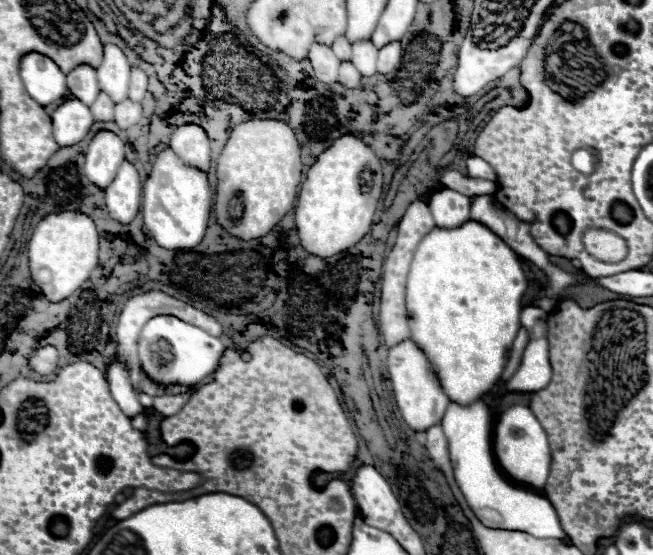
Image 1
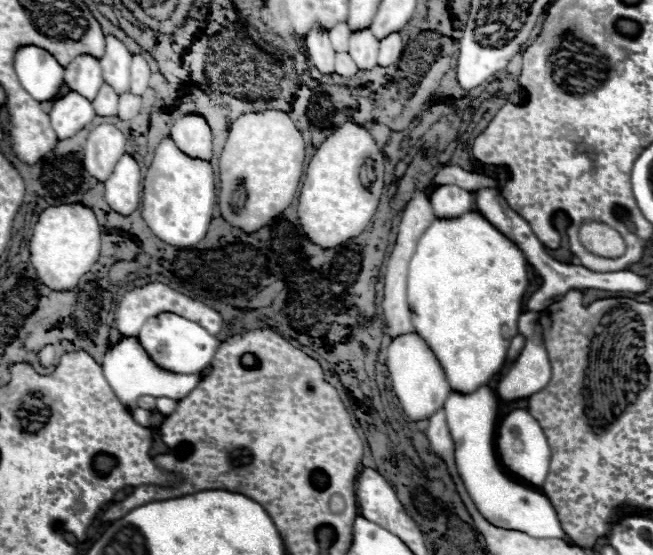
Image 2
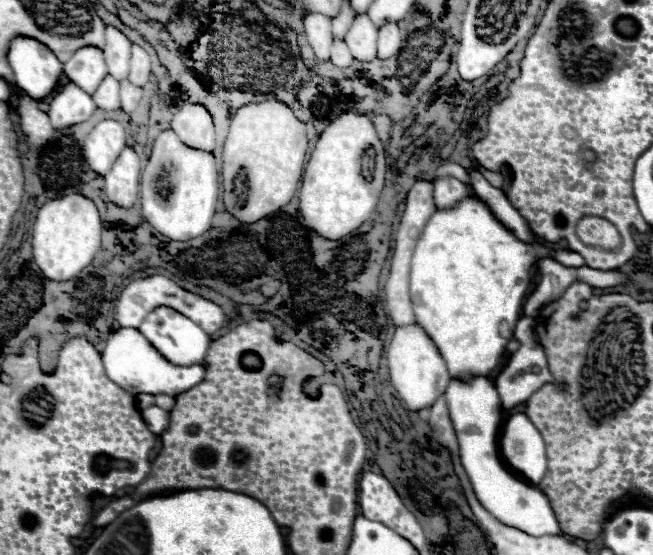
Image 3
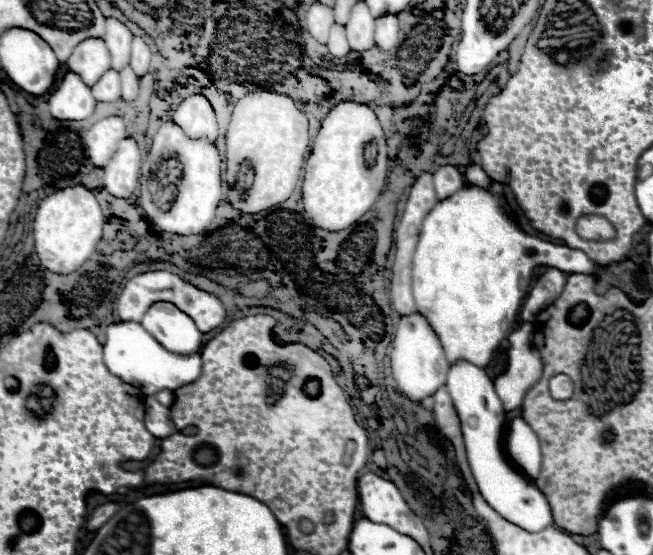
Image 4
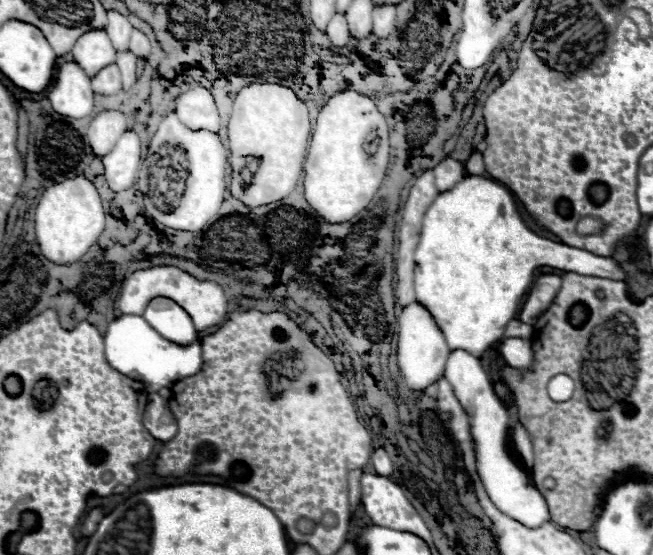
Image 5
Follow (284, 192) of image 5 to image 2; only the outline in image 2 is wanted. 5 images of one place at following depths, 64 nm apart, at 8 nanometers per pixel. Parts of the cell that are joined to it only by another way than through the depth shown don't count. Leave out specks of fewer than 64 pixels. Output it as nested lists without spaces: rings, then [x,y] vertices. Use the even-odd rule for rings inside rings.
[[[282,110],[248,112],[230,124],[220,164],[220,214],[236,228],[254,232],[290,206],[298,192],[304,166],[304,136]]]

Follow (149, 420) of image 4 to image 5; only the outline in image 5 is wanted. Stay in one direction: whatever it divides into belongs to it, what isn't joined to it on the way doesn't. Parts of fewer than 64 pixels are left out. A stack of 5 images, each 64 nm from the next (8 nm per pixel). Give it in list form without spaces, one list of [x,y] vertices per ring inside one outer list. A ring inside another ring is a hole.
[[[152,392],[150,394],[150,402],[146,404],[146,410],[144,410],[144,416],[142,416],[142,422],[146,426],[146,430],[160,442],[168,442],[176,436],[176,418],[174,414],[170,412],[168,408],[168,402]]]

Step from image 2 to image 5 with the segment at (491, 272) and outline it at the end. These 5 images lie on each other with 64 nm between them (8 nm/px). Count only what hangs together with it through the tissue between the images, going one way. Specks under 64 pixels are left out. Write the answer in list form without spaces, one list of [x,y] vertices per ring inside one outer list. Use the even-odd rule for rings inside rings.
[[[466,174],[452,190],[436,196],[436,200],[428,206],[424,214],[414,262],[416,262],[416,268],[414,268],[416,300],[432,312],[436,324],[442,328],[446,336],[450,350],[462,348],[472,352],[478,358],[482,356],[484,350],[494,346],[504,336],[506,324],[518,316],[522,298],[532,288],[534,270],[538,266],[556,264],[556,268],[564,272],[578,272],[586,276],[612,278],[612,280],[626,278],[622,266],[614,258],[596,256],[580,248],[572,248],[566,244],[556,244],[552,240],[540,238],[522,220],[522,214],[516,206],[516,200],[510,188],[506,188],[502,182],[486,174],[484,176]]]

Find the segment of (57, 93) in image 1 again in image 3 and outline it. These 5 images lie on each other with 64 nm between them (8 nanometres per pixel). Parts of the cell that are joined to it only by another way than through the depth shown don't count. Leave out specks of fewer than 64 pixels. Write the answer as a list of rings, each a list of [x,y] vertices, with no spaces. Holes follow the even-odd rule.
[[[16,36],[8,44],[6,58],[16,84],[26,90],[28,96],[40,100],[56,88],[62,74],[62,62],[46,44],[28,36]]]

